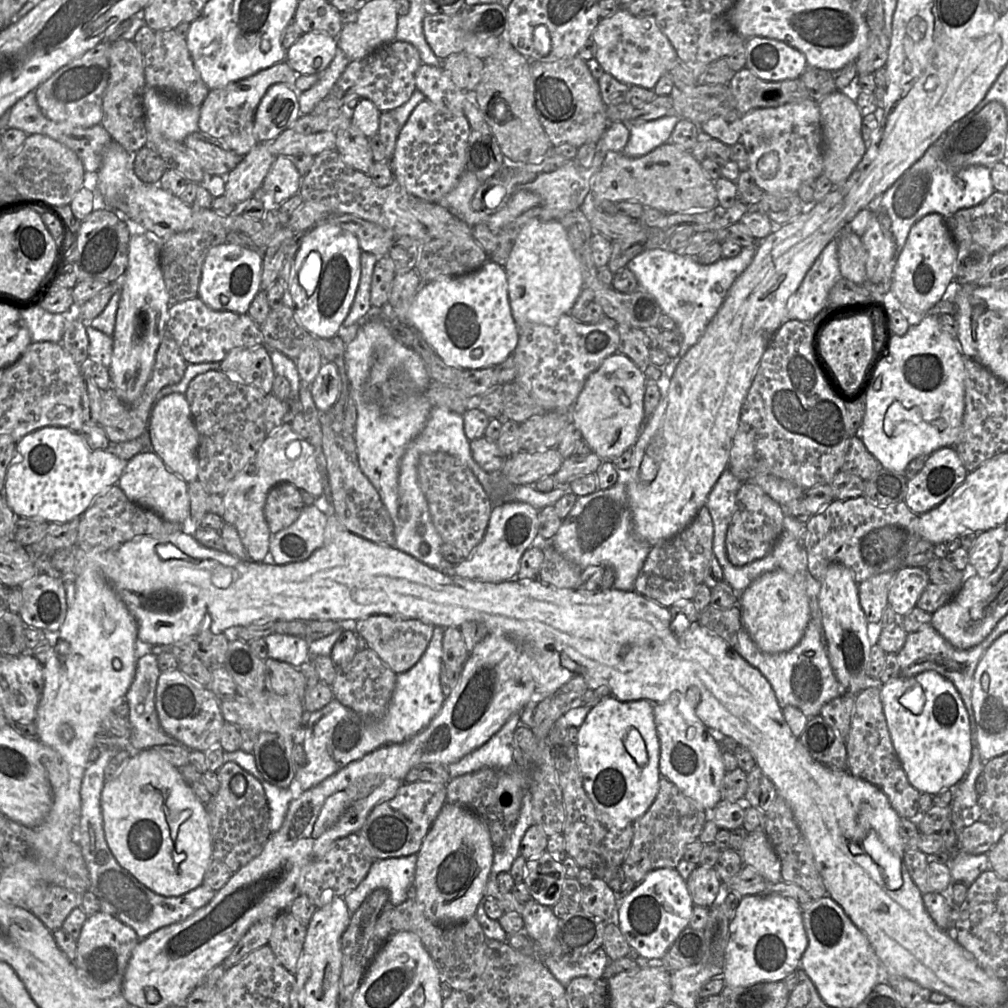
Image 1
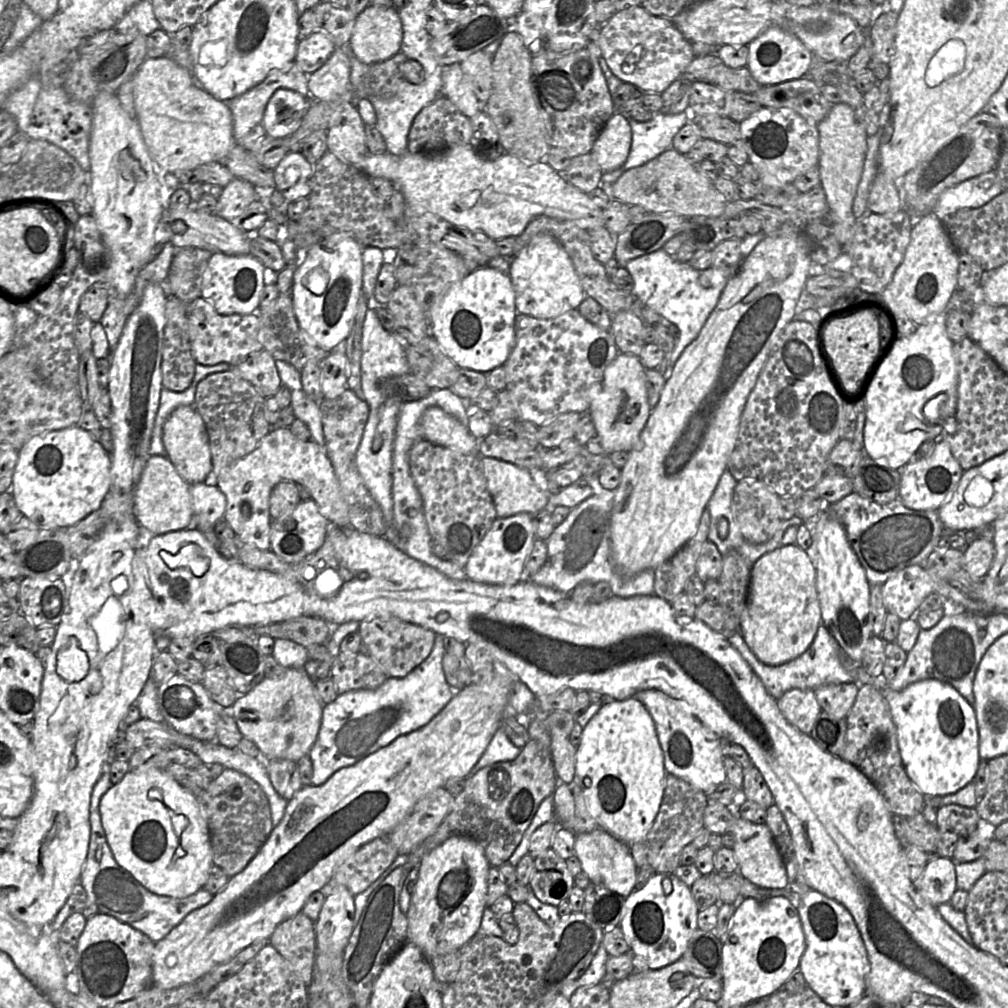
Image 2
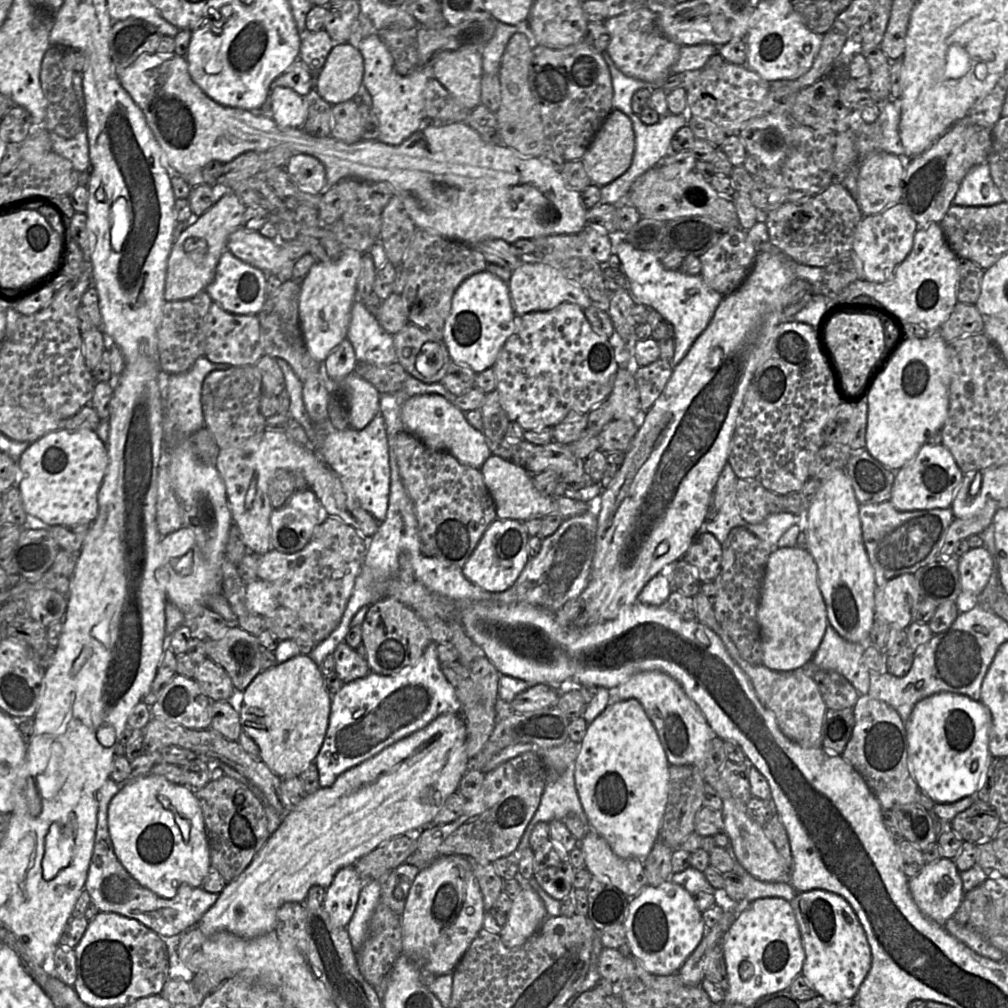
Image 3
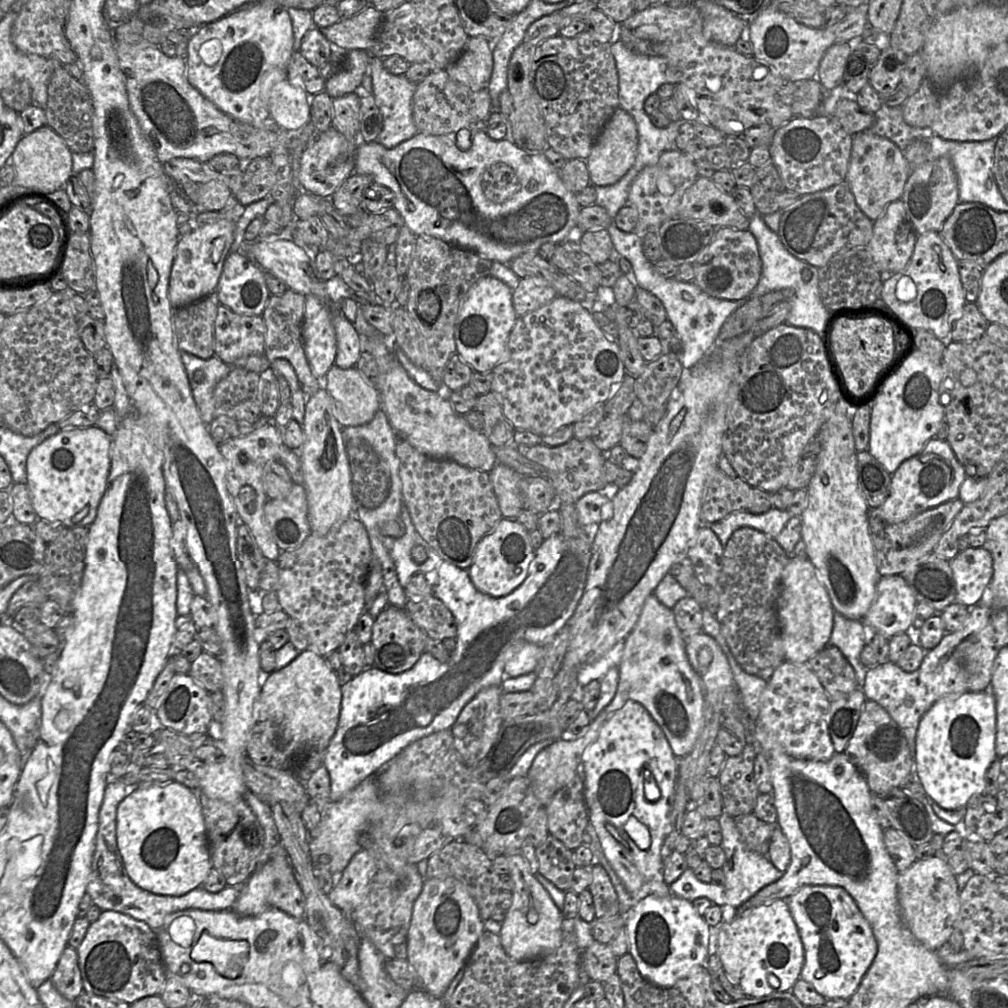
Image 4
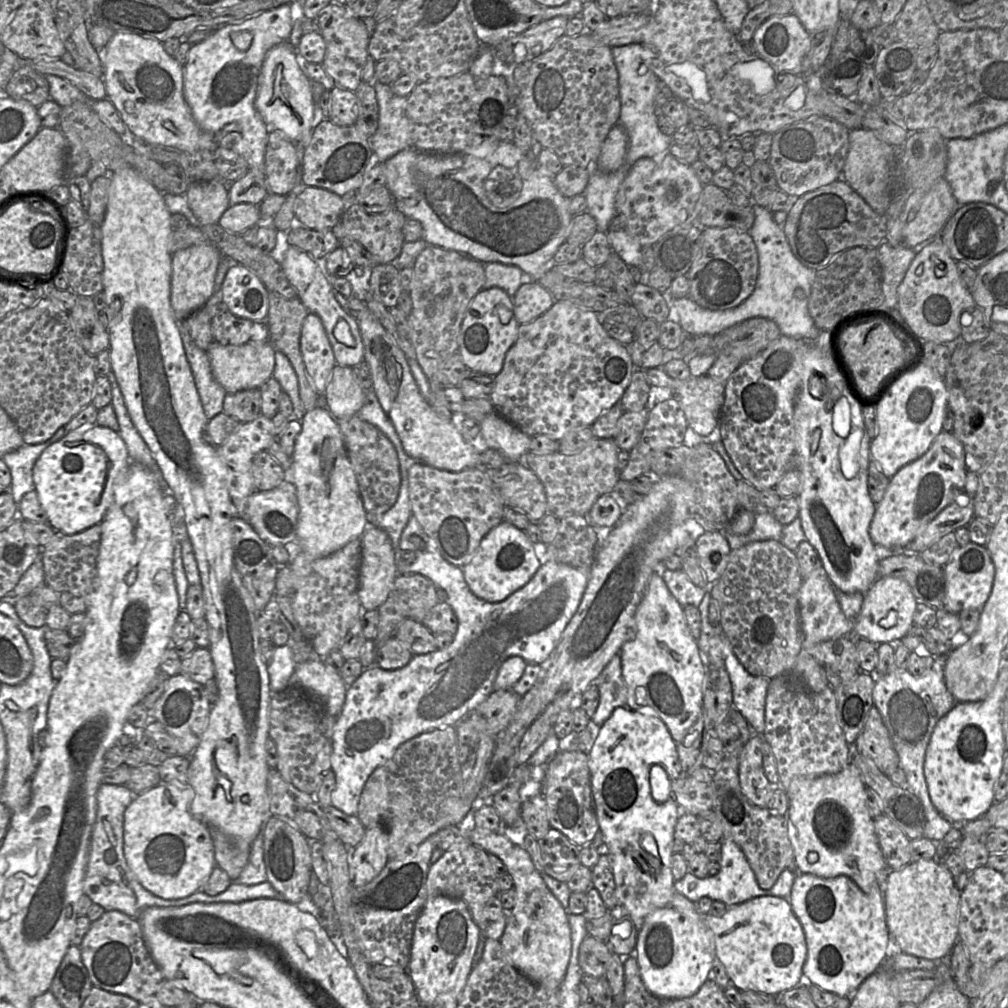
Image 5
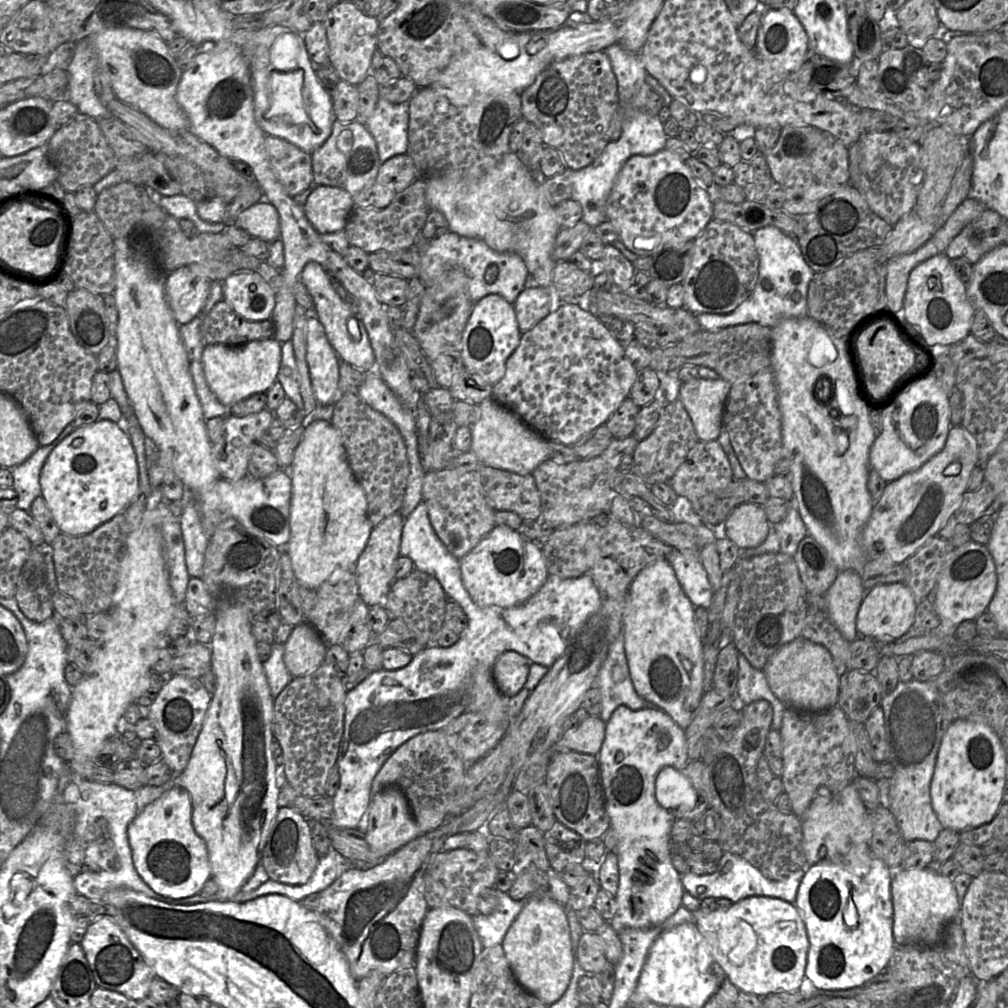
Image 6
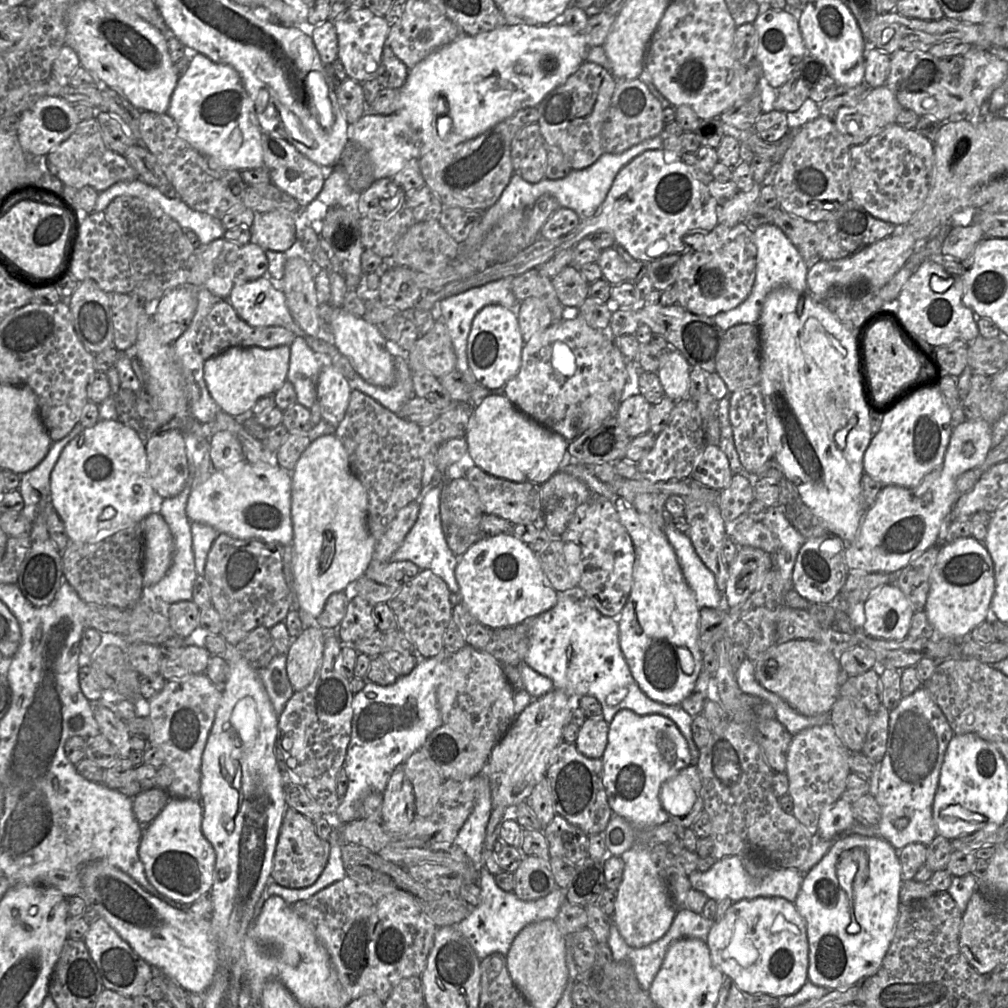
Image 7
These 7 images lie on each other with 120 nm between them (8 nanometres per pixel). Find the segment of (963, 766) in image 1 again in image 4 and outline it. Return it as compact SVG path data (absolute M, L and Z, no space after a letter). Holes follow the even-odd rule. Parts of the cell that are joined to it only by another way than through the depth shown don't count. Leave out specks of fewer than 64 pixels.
M991 688L966 692L939 699L921 718L916 735L915 770L926 794L945 810L966 807L977 796L984 795L985 774L997 758L996 700Z

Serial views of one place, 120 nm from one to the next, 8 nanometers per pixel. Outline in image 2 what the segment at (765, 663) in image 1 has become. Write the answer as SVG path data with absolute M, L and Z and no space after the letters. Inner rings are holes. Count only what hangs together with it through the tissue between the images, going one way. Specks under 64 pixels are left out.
M820 625L810 647L799 657L778 666L762 663L750 650L740 632L735 633L727 641L741 654L763 683L767 692L777 700L790 689L815 690L826 684L854 683L854 677L841 663L841 647L829 630Z

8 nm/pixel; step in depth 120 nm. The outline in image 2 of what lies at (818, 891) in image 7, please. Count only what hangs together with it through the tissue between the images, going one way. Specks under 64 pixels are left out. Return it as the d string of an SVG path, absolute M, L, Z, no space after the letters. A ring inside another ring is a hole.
M813 890L801 895L797 911L806 943L798 969L807 986L828 1005L850 1007L866 991L866 977L870 971L865 945L854 918L841 903Z

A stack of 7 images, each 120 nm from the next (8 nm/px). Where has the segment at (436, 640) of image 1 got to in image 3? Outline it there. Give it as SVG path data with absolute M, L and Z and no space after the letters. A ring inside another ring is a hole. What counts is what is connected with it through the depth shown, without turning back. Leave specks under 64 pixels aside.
M431 642L418 662L398 674L387 676L370 672L363 678L343 685L332 696L329 725L324 742L315 759L321 788L328 788L347 770L374 757L385 748L425 728L438 716L445 713L460 713L461 704L454 687L443 674L438 658L438 644Z

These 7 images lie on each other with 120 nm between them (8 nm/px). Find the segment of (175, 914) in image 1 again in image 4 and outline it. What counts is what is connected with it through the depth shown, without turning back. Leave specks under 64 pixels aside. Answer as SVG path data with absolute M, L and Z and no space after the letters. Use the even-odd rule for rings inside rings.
M109 781L104 791L103 801L99 810L98 831L95 851L92 859L91 876L86 887L93 904L102 911L117 911L145 922L152 930L158 931L165 923L167 916L188 909L204 911L222 911L232 909L240 887L226 886L218 893L210 893L202 887L195 888L183 896L164 896L152 894L139 888L128 876L116 837L116 816L119 803L128 795L130 788L126 785Z

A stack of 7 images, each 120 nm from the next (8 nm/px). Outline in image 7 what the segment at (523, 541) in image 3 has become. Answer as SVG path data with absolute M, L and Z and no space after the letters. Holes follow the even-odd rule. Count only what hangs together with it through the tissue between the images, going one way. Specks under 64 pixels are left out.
M500 533L483 537L459 557L455 570L458 594L479 623L489 628L514 626L556 605L558 594L545 576L538 554L513 534Z

